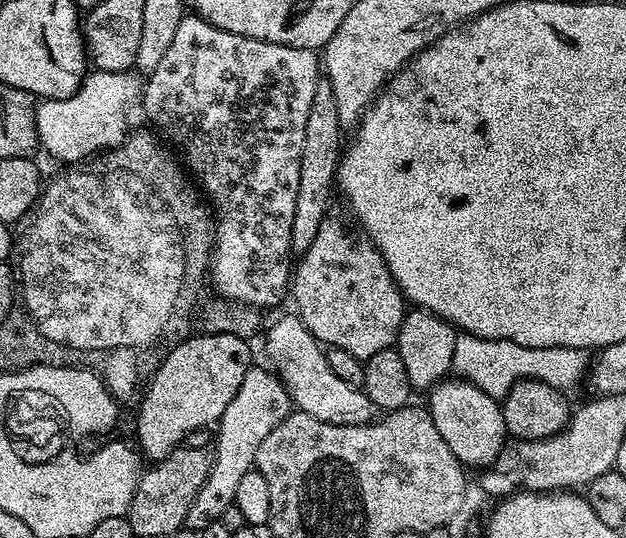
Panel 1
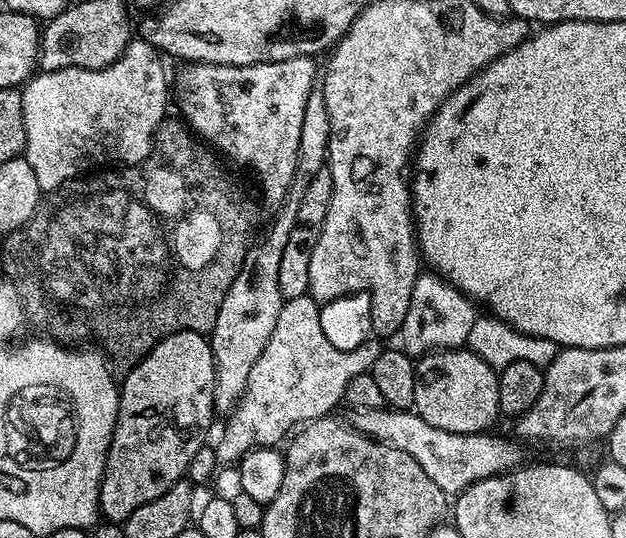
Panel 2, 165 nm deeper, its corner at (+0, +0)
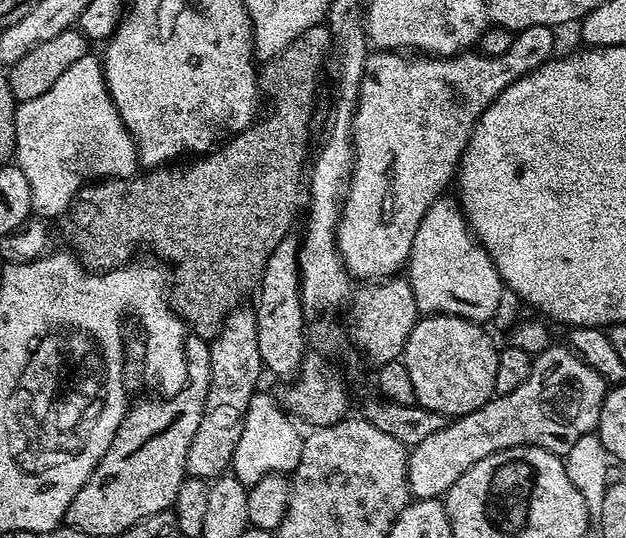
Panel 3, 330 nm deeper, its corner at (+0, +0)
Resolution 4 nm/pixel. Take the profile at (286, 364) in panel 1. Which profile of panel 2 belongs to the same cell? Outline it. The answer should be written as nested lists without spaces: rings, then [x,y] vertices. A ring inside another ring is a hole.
[[[387,406],[382,408],[358,408],[351,414],[353,416],[350,417],[350,423],[353,428],[357,428],[363,436],[369,436],[371,440],[380,440],[383,444],[392,444],[398,450],[410,454],[410,458],[414,458],[414,462],[418,462],[418,466],[422,466],[422,470],[426,470],[426,475],[434,481],[434,486],[438,486],[438,490],[442,490],[444,495],[449,498],[459,496],[461,492],[465,492],[469,486],[482,478],[509,472],[511,468],[517,467],[521,463],[519,448],[521,445],[515,439],[512,439],[512,441],[507,440],[504,436],[492,436],[491,431],[458,434],[450,430],[442,430],[438,426],[430,426],[430,422],[423,420],[415,410]]]

